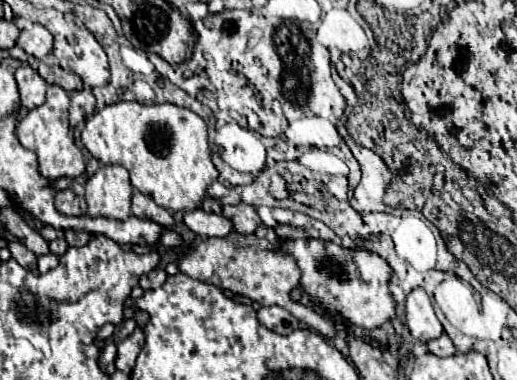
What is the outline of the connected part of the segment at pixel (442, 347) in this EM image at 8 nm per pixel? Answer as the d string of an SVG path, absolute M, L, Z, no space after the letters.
M442 334L442 336L436 338L436 340L426 342L426 350L432 352L432 354L436 354L436 356L452 356L452 354L456 352L452 340L450 340L446 334Z

